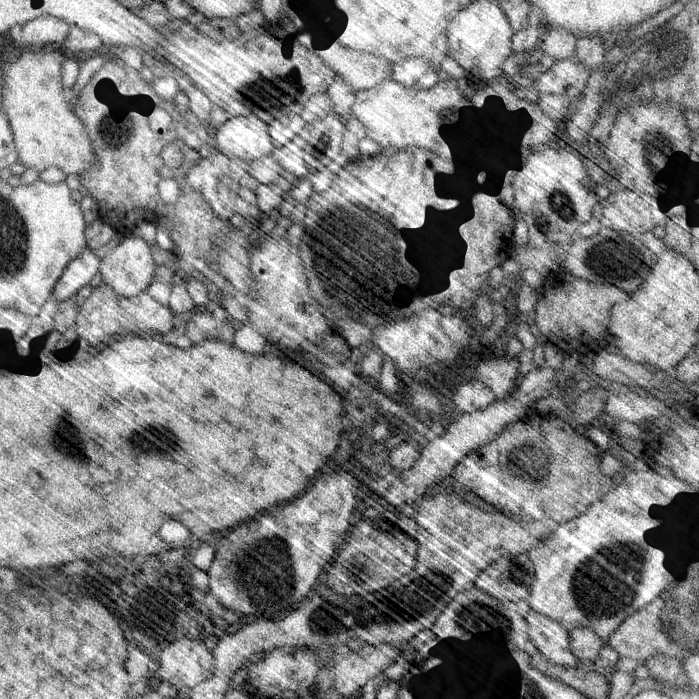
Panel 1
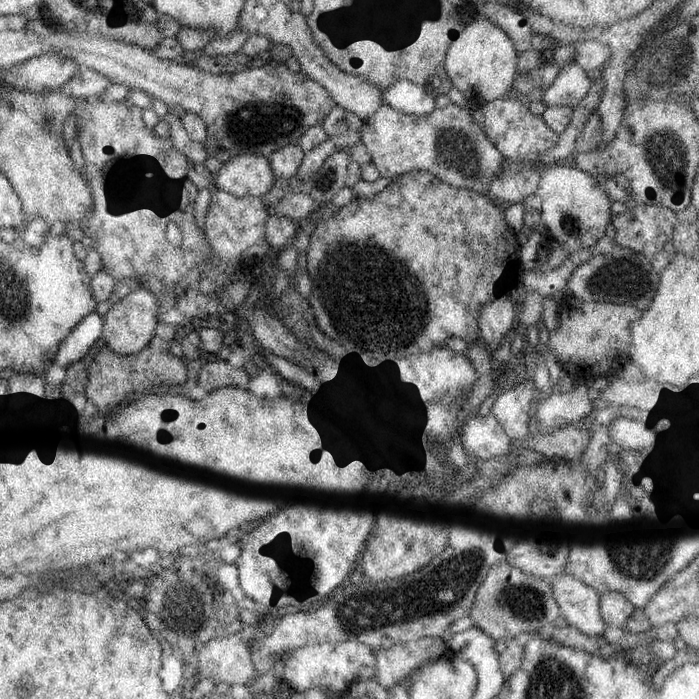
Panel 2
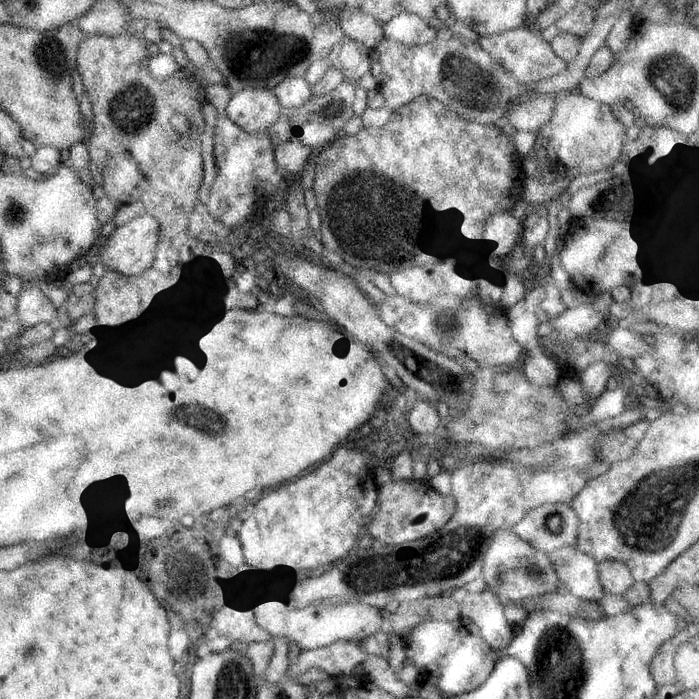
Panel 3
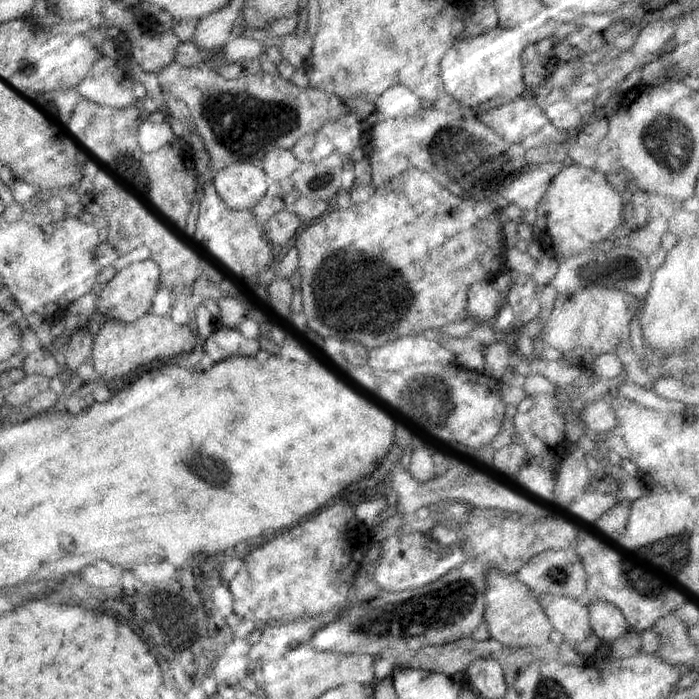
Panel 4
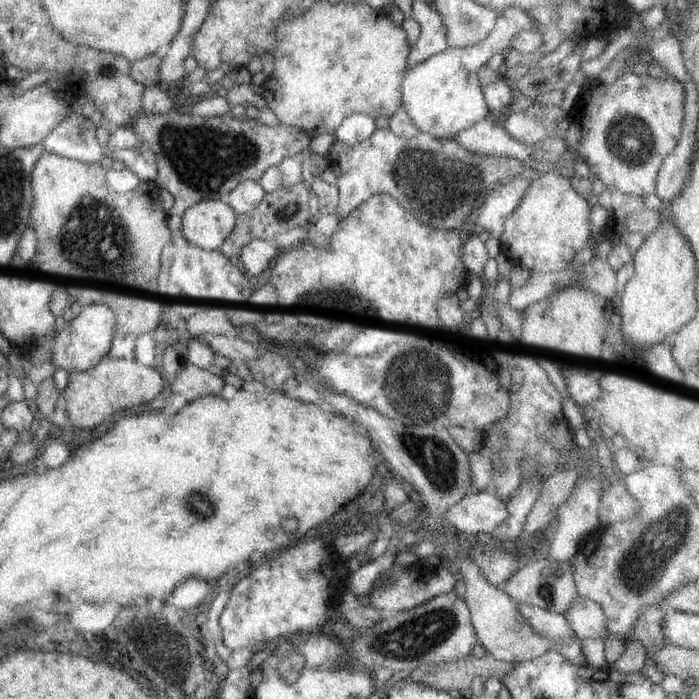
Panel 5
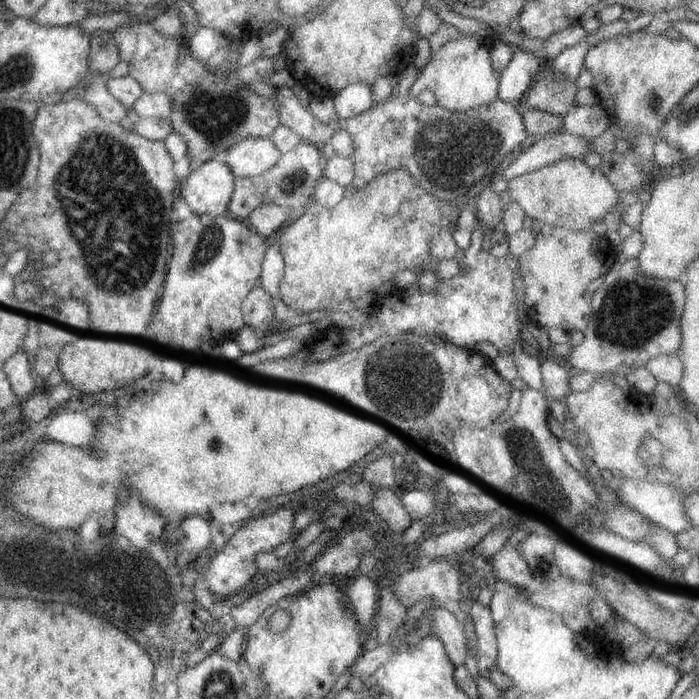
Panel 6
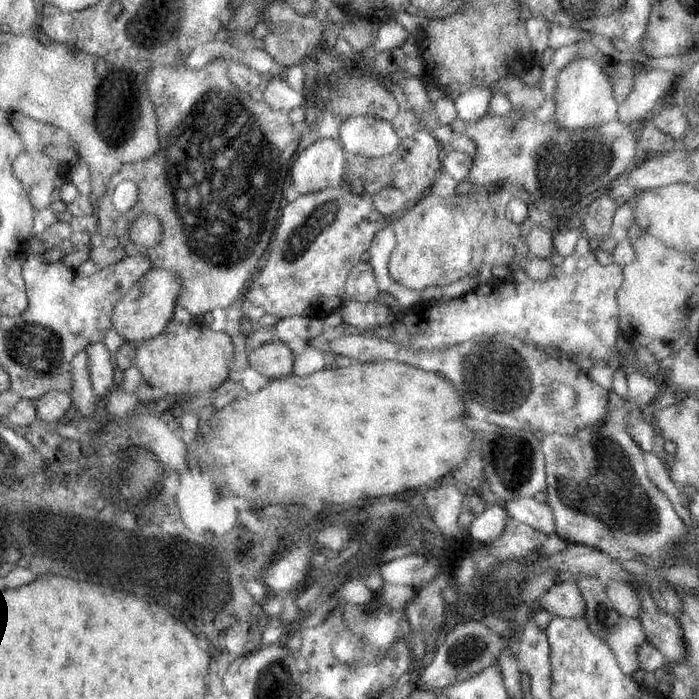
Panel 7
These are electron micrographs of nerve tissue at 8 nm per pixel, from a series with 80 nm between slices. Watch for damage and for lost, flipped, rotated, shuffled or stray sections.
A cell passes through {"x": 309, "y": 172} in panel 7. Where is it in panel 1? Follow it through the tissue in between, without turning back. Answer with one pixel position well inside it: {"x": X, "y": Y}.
{"x": 244, "y": 138}

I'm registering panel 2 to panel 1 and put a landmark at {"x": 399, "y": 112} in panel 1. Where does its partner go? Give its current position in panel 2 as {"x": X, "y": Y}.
{"x": 402, "y": 137}

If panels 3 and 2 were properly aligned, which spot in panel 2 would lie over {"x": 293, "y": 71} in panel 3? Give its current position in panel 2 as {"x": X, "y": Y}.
{"x": 289, "y": 140}

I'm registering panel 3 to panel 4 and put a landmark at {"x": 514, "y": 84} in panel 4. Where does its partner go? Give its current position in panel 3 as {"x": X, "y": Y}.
{"x": 522, "y": 14}

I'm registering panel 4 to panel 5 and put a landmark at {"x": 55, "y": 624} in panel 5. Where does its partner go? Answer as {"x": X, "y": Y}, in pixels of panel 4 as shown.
{"x": 62, "y": 574}

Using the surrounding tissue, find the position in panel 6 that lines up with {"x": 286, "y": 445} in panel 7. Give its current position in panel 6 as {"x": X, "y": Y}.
{"x": 212, "y": 437}

